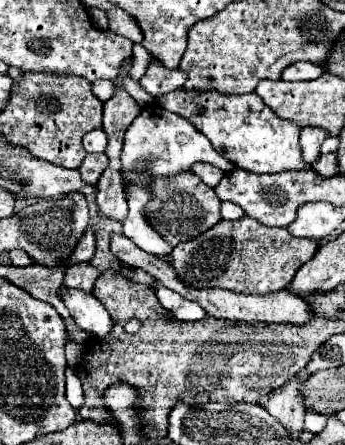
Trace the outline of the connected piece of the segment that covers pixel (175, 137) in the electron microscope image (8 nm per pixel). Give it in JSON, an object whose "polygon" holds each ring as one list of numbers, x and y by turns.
{"polygon":[[149,105,141,110,141,114,131,122,123,142,123,158,121,158,121,174,125,180,125,194,129,202,129,216,123,222,123,234,131,238,141,250,151,254,169,254,173,246,151,226,145,216,145,206,153,198,149,184,153,178,169,178,173,174,181,174,191,170,195,164,211,164,223,172,231,172,233,164,225,160,211,142,195,130,195,126,177,114,169,112,161,106]]}

